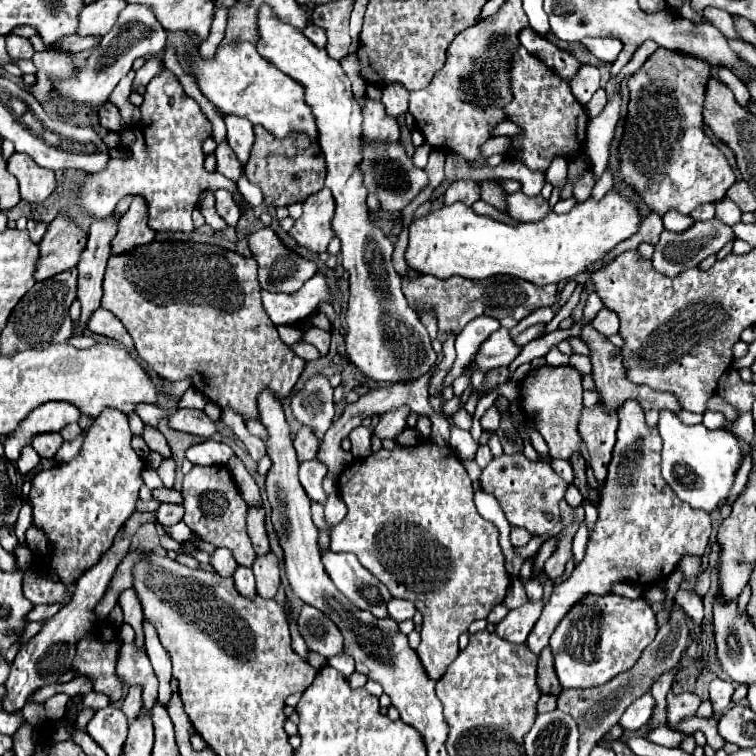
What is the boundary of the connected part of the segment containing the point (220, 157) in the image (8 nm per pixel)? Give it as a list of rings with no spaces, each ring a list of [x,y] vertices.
[[[219,144],[217,150],[215,150],[215,156],[217,156],[217,172],[223,174],[225,178],[239,180],[241,164],[239,164],[237,156],[229,150],[229,146],[227,144]]]

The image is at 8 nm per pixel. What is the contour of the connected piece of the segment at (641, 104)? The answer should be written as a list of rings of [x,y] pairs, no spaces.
[[[657,48],[655,54],[631,76],[629,80],[629,114],[625,120],[625,136],[619,146],[621,174],[627,184],[631,184],[651,212],[665,214],[669,210],[679,210],[689,214],[693,208],[705,202],[715,202],[725,198],[727,190],[735,182],[735,174],[719,152],[719,148],[703,132],[703,96],[705,96],[705,78],[709,78],[711,66],[707,62],[685,58],[683,54],[673,54],[669,50]]]

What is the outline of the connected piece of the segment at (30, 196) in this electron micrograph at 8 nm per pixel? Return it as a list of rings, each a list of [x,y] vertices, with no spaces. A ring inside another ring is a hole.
[[[15,152],[9,158],[7,170],[17,178],[21,198],[27,202],[39,204],[47,200],[55,190],[55,174],[51,170],[37,166],[27,154]]]

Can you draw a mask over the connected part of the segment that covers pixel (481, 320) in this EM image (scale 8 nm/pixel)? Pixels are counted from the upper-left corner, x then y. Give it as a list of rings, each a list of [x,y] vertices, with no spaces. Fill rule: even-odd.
[[[479,316],[479,318],[473,318],[461,330],[461,334],[457,334],[457,366],[453,366],[453,374],[449,374],[449,378],[445,378],[445,386],[451,386],[451,382],[457,376],[465,374],[467,364],[471,362],[471,358],[475,358],[481,342],[485,342],[485,338],[489,338],[489,334],[493,334],[497,328],[499,328],[497,318]]]

